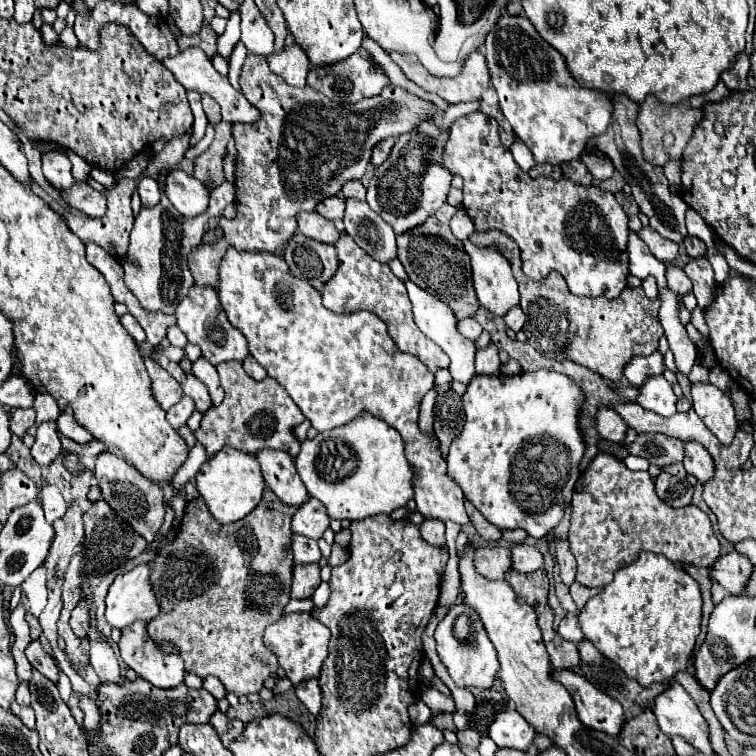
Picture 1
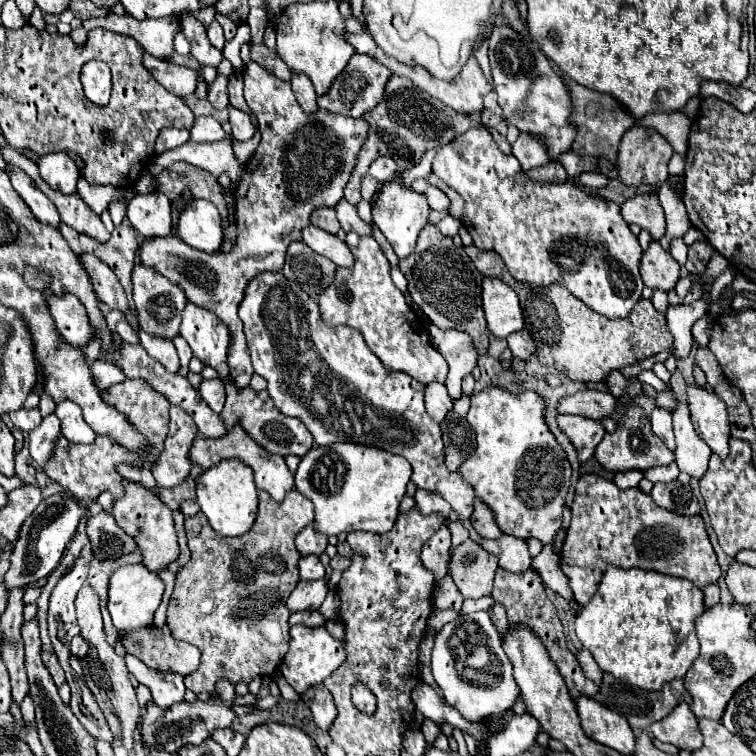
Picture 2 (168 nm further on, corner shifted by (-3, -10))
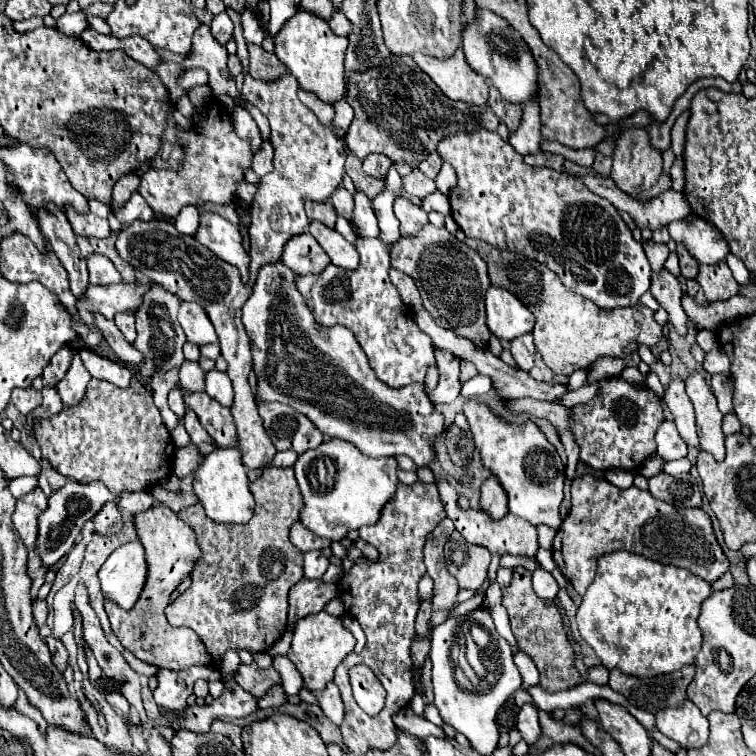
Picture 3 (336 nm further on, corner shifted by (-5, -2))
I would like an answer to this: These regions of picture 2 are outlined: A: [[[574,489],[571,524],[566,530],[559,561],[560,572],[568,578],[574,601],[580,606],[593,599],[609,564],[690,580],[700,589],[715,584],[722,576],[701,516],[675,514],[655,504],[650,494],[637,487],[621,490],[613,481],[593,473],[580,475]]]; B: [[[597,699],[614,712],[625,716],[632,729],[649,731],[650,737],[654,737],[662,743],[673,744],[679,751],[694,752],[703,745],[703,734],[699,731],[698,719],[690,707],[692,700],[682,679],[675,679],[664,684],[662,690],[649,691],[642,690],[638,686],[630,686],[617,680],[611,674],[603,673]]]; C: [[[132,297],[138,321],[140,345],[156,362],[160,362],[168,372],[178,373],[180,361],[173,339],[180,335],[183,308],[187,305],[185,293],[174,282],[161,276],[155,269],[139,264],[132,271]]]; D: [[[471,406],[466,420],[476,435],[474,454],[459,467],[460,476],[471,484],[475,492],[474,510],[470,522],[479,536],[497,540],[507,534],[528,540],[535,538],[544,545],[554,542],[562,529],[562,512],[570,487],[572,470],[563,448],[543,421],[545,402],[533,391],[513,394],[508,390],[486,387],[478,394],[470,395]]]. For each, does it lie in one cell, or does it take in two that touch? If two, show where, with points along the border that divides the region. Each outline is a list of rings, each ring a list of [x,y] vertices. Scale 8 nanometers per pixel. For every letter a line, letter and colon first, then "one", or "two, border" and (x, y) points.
A: one
B: two, border (689, 705), (686, 701), (681, 701), (668, 714), (655, 721), (649, 727), (649, 730)
C: two, border (140, 331), (144, 330), (151, 335), (172, 341)
D: two, border (476, 499), (480, 498), (490, 508), (493, 513), (493, 519), (503, 533)

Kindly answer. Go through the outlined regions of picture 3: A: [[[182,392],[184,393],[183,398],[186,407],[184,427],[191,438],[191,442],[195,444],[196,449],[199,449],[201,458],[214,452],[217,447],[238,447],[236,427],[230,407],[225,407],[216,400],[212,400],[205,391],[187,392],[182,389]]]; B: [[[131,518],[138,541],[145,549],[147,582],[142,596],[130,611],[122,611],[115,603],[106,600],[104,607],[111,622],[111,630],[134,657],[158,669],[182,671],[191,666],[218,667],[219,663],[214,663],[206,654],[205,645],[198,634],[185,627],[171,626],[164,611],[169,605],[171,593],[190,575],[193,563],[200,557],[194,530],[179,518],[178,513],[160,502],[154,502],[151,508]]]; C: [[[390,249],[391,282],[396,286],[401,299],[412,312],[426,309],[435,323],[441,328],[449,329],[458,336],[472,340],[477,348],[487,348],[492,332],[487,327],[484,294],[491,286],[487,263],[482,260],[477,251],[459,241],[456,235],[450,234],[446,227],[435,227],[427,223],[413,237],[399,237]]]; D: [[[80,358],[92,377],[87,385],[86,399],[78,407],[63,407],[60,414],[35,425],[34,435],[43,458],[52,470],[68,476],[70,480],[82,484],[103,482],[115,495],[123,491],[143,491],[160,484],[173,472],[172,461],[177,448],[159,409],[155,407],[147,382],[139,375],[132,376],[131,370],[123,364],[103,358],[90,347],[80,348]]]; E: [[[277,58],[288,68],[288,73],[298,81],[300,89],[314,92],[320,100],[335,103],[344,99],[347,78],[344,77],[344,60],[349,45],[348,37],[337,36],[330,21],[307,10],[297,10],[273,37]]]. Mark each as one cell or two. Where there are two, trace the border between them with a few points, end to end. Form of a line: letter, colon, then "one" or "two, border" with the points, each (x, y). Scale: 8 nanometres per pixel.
A: two, border (186, 409), (189, 408), (193, 412), (202, 427), (218, 446)
B: one
C: two, border (391, 267), (406, 273), (414, 281), (424, 308)
D: two, border (133, 376), (129, 380), (127, 387), (120, 387), (106, 379), (92, 378)
E: one

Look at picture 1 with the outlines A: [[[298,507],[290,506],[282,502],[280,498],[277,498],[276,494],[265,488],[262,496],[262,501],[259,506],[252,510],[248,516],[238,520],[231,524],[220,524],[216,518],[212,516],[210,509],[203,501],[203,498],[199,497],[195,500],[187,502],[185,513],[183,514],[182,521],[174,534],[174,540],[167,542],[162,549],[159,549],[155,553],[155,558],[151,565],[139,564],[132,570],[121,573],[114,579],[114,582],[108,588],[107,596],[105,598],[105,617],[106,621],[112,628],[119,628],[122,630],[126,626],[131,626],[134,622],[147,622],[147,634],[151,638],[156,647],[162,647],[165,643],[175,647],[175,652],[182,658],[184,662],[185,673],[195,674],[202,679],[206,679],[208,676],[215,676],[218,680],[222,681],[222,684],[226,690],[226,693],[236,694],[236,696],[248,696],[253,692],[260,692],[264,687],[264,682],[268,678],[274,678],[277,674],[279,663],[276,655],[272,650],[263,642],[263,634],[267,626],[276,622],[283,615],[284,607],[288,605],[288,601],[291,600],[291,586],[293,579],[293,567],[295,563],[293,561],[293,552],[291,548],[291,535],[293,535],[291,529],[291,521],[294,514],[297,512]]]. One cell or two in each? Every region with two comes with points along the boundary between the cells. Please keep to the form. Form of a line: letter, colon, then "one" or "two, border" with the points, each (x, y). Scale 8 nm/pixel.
A: two, border (151, 565), (149, 580), (157, 600), (158, 610), (147, 623)

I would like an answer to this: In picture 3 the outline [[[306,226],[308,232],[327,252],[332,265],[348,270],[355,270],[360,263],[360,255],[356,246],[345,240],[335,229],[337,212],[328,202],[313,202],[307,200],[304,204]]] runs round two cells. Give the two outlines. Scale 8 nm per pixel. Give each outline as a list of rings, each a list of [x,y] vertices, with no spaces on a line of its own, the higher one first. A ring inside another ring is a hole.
[[[307,200],[304,207],[307,222],[318,220],[319,222],[322,222],[322,224],[326,224],[328,228],[335,228],[335,221],[337,220],[338,215],[330,201],[313,202]]]
[[[318,220],[307,222],[308,232],[327,252],[332,265],[348,270],[355,270],[360,263],[356,246],[345,240],[335,228],[328,228]]]

